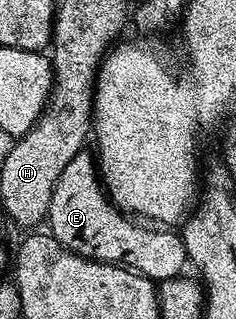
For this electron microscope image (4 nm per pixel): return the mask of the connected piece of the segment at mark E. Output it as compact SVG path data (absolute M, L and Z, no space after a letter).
M84 151L73 155L73 159L69 159L69 164L65 166L65 171L61 171L57 187L53 187L53 199L49 203L46 220L51 236L56 237L69 251L87 257L90 261L122 265L136 273L142 273L156 283L180 276L186 270L183 268L188 268L189 265L182 236L167 227L152 227L150 224L140 223L134 216L116 207L107 196L107 190L103 188L96 158L92 154L90 157L89 153Z

